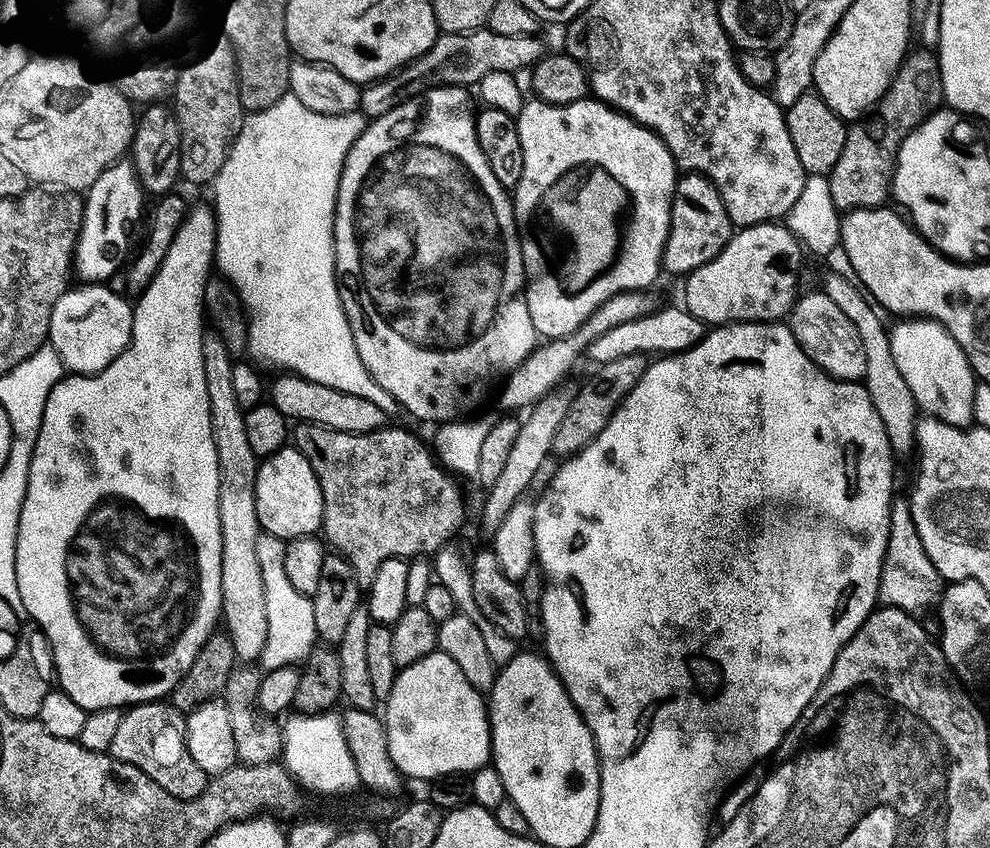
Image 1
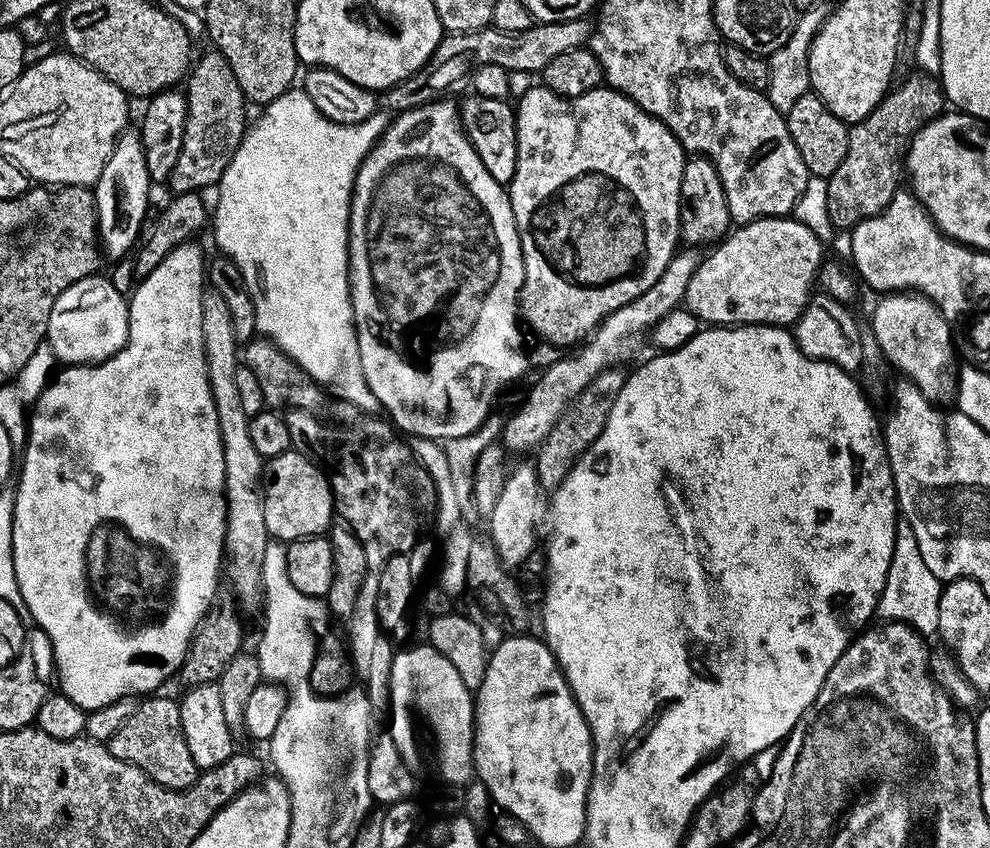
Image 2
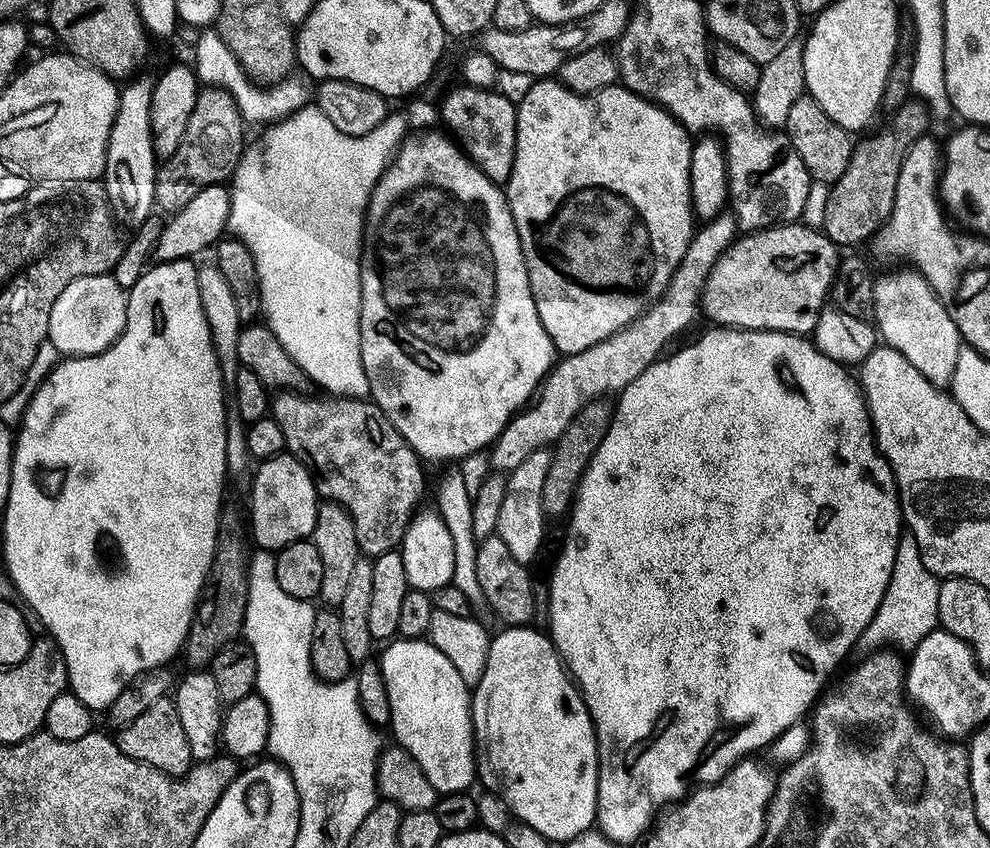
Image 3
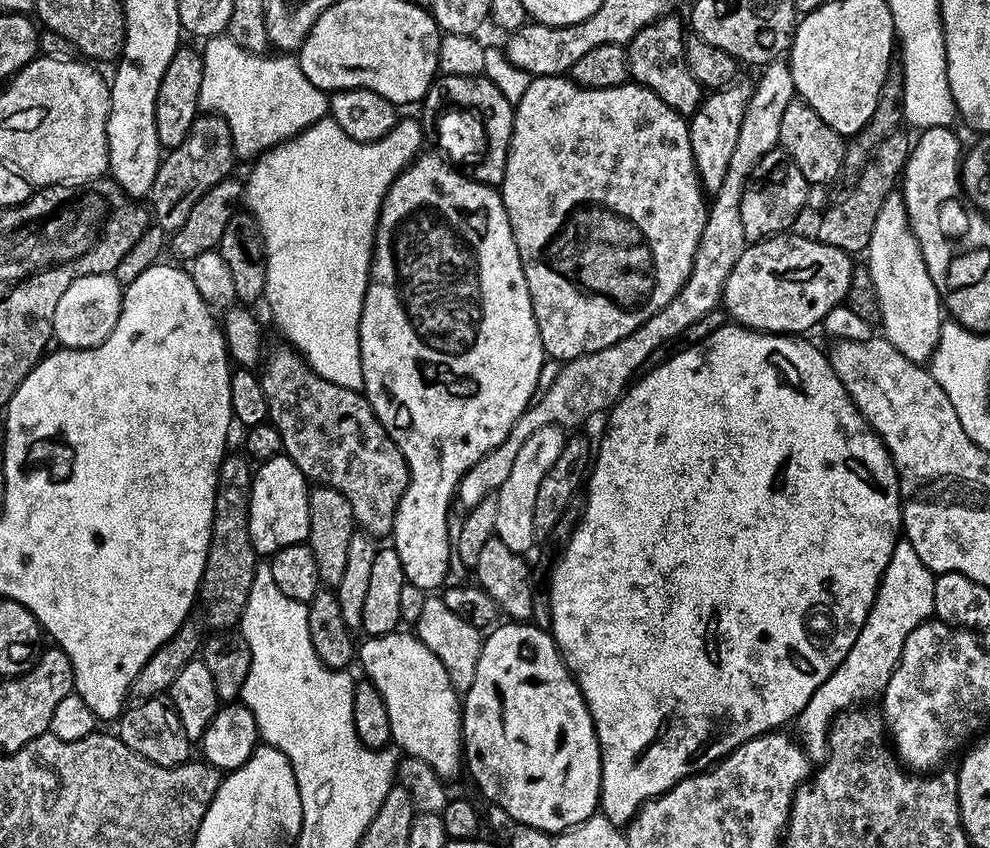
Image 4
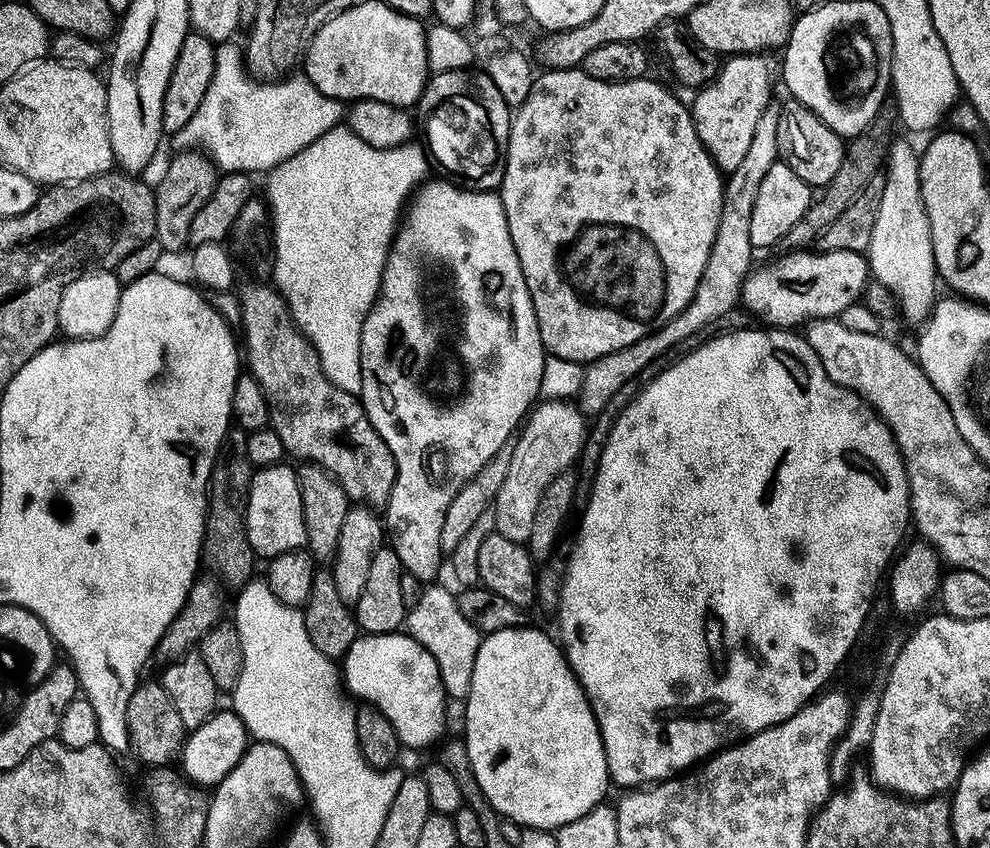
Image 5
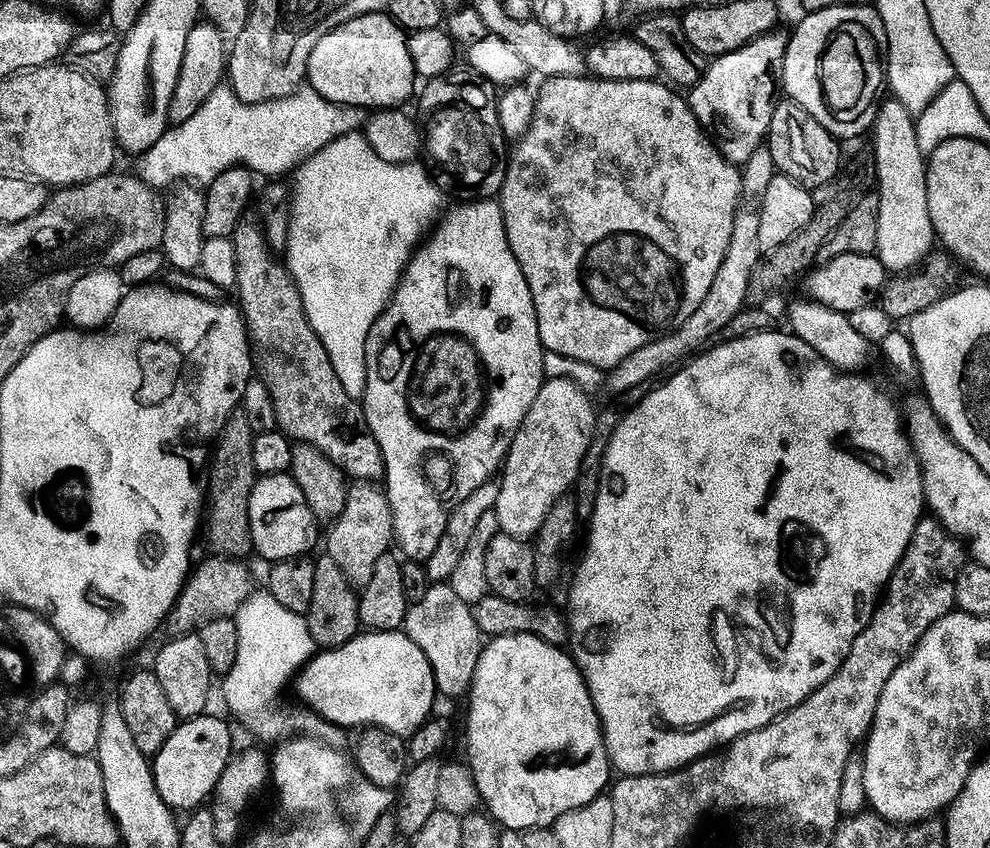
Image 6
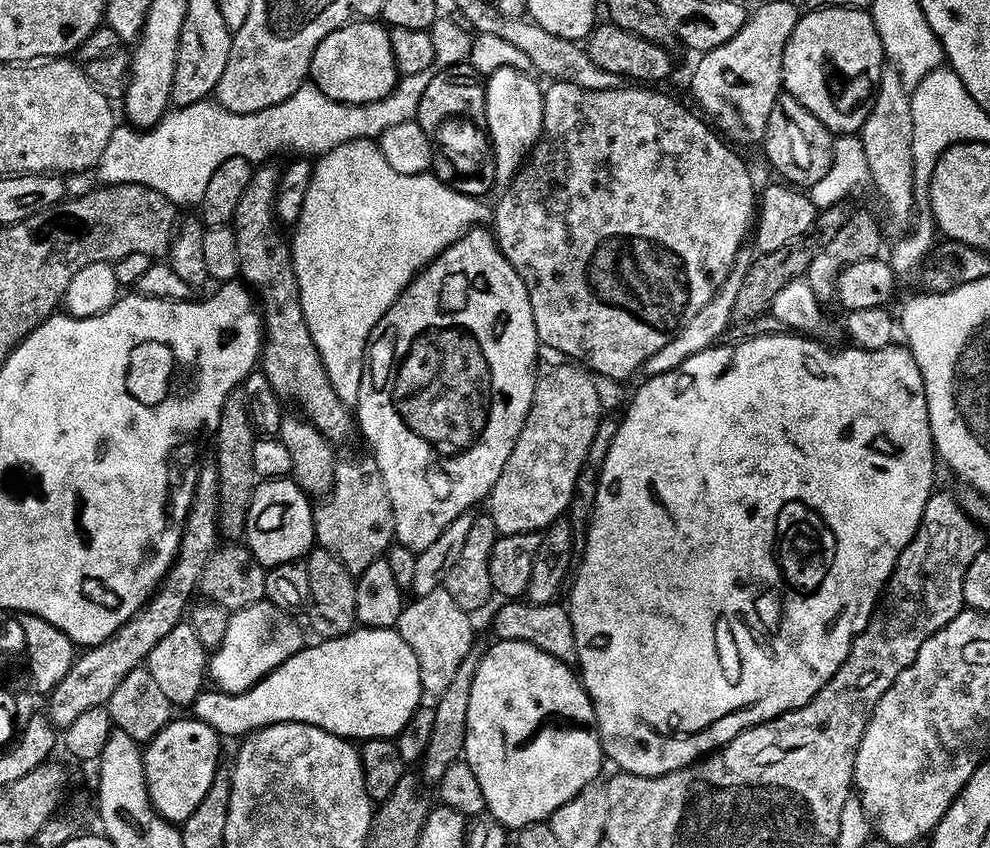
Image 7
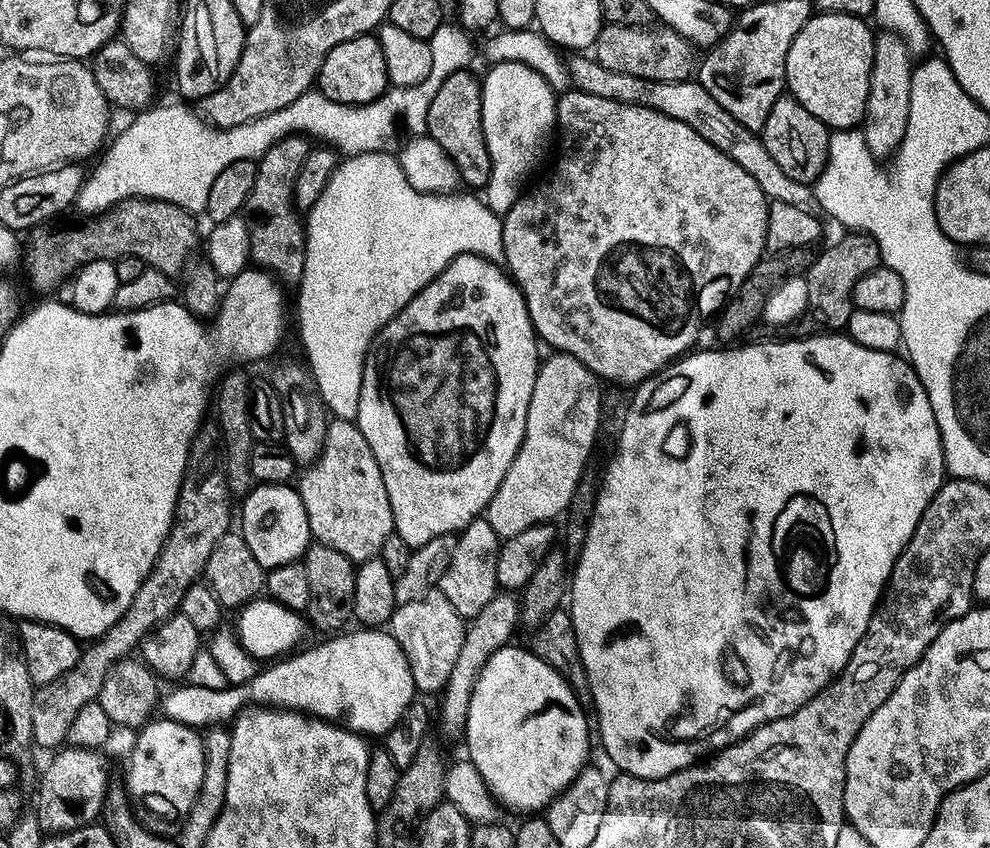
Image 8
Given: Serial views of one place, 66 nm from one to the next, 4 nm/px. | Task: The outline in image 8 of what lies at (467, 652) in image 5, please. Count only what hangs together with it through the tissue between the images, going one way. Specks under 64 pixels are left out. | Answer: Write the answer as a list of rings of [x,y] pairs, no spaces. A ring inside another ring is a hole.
[[[438,590],[427,592],[422,598],[397,607],[390,621],[390,635],[396,639],[398,646],[402,646],[402,654],[406,654],[406,658],[410,662],[410,674],[414,678],[417,693],[433,692],[433,694],[439,694],[444,691],[446,682],[450,678],[450,670],[454,670],[454,661],[462,651],[465,627],[465,617],[460,616],[458,610],[454,610],[454,606],[450,606],[450,602],[446,602],[446,598]]]

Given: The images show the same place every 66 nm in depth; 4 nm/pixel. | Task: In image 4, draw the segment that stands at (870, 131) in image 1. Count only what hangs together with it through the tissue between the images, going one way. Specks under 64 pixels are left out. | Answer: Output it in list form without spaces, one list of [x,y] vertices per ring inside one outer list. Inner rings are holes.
[[[898,131],[883,140],[870,162],[866,162],[861,170],[860,177],[851,185],[852,193],[845,200],[840,200],[837,204],[829,203],[823,209],[824,217],[815,232],[823,244],[838,246],[838,250],[849,254],[863,253],[867,249],[870,234],[874,234],[874,222],[878,222],[878,212],[882,210],[882,202],[886,202],[890,193],[897,191],[904,165],[908,163],[910,140],[904,135],[903,131]]]

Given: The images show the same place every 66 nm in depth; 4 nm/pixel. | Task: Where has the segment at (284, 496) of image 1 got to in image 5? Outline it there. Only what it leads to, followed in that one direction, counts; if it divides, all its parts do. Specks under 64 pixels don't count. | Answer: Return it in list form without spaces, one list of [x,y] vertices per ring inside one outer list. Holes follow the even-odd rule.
[[[281,462],[270,466],[269,468],[261,468],[255,473],[252,477],[252,485],[248,491],[248,514],[244,517],[246,526],[248,527],[248,537],[250,538],[250,546],[252,547],[253,552],[256,553],[257,557],[260,558],[271,558],[277,556],[278,554],[286,554],[290,550],[295,548],[304,548],[308,543],[308,535],[306,534],[306,518],[302,514],[302,494],[298,490],[298,482],[296,481],[296,468],[290,466],[287,468],[287,463]]]

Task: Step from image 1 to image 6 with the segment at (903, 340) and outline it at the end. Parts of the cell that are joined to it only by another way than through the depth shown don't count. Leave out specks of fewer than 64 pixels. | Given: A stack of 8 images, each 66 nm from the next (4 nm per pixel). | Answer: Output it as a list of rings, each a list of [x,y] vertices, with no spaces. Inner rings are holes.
[[[888,98],[881,103],[876,110],[876,118],[870,129],[870,137],[872,136],[872,153],[871,159],[876,166],[876,175],[874,177],[875,183],[880,184],[880,197],[875,201],[878,206],[878,238],[876,239],[876,250],[874,255],[883,262],[885,269],[889,273],[895,274],[906,272],[908,269],[915,268],[928,252],[934,248],[934,233],[932,230],[932,223],[930,222],[930,210],[928,209],[928,199],[926,198],[926,154],[918,146],[918,138],[916,137],[916,122],[913,113],[906,110],[906,106],[902,106],[902,102],[898,102],[894,98]]]

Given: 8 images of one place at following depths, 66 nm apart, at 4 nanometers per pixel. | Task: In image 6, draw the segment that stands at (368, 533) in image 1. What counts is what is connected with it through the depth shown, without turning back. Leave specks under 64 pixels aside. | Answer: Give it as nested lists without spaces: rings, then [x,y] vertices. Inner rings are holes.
[[[245,214],[232,231],[230,237],[234,246],[234,262],[236,263],[236,291],[240,313],[244,315],[244,329],[248,331],[248,342],[252,354],[255,375],[270,390],[270,402],[274,402],[276,426],[289,440],[304,441],[312,444],[344,471],[345,477],[357,480],[379,481],[384,474],[384,455],[364,423],[364,410],[360,400],[350,398],[346,390],[342,390],[342,382],[338,374],[334,374],[334,366],[330,362],[330,354],[326,354],[326,346],[314,334],[310,322],[306,318],[306,310],[302,306],[302,298],[298,286],[292,280],[287,267],[275,260],[273,249],[264,240],[264,231],[260,229],[260,221],[255,215]]]

